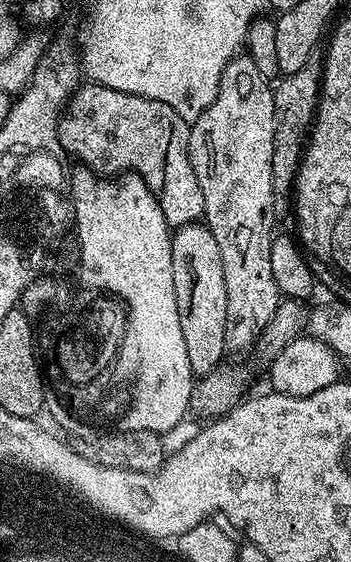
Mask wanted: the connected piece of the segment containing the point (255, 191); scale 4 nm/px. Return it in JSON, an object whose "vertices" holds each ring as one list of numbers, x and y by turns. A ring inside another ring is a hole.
{"vertices":[[239,53,223,69,215,101,189,129,189,156,199,177,199,189,203,189,204,222,219,245,219,257,223,257,223,281,227,285,227,337,226,344,233,347,252,348,260,339,263,329,277,316,279,292,271,273,271,245,273,231,273,186,271,185,271,153,275,141,275,101,273,87,263,73,255,69,252,54]]}

